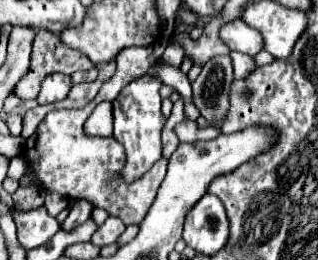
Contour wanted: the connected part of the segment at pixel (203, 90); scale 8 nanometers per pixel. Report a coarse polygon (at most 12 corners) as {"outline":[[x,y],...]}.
{"outline":[[229,56],[203,64],[193,104],[213,128],[229,112]]}

